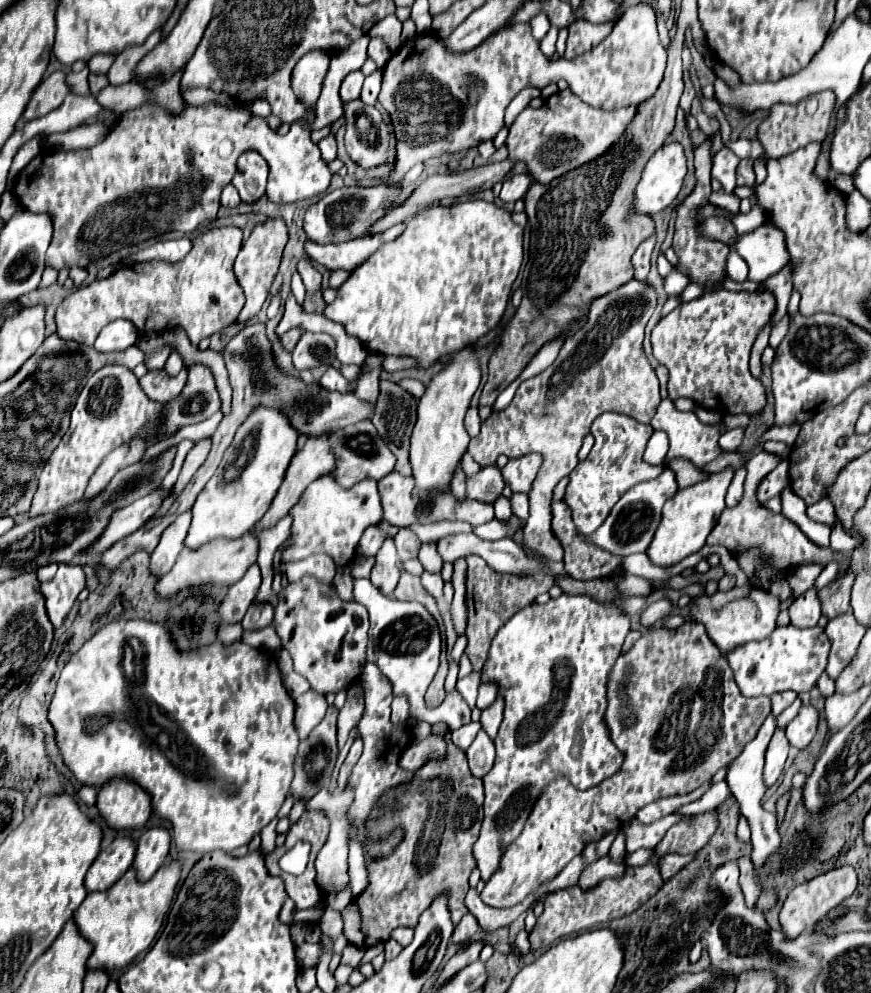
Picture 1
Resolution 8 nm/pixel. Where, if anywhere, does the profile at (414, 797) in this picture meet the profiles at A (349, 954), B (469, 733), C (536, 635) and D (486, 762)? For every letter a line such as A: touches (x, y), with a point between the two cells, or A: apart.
A: touches (356, 946)
B: touches (454, 743)
C: touches (481, 824)
D: touches (470, 768)

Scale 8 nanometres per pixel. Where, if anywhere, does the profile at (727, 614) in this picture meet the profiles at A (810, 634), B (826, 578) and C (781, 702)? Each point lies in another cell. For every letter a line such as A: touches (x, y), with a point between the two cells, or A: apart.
A: touches (749, 641)
B: apart
C: apart

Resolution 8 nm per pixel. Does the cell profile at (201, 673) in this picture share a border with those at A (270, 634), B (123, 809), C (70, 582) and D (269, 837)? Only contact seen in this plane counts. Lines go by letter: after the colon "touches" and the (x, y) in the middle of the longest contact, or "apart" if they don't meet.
A: touches (257, 648)
B: touches (132, 781)
C: apart
D: touches (267, 824)

